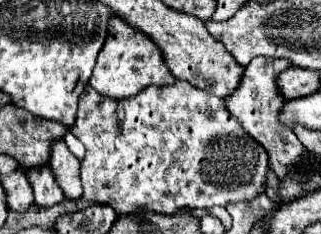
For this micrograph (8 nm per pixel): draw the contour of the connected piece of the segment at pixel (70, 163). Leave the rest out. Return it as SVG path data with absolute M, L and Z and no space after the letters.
M63 140L53 144L49 166L67 200L83 198L83 188L81 188L81 180L79 180L79 160L69 152L69 148L65 146Z

